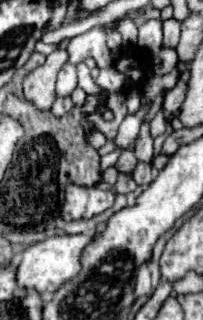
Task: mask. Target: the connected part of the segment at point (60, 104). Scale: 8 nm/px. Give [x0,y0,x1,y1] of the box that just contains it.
[50,97,74,117]

